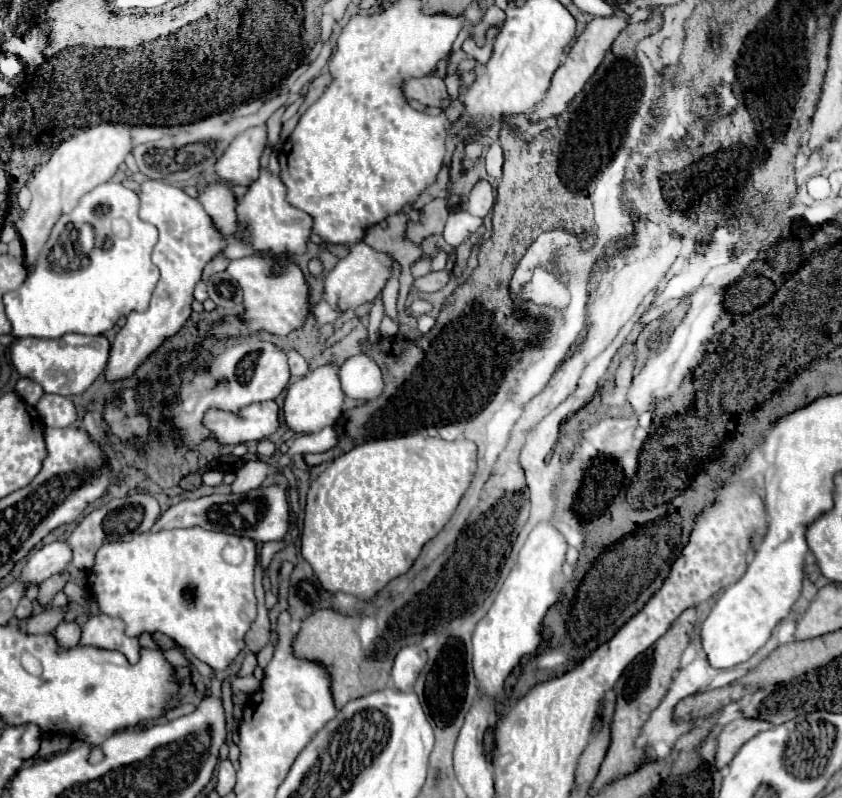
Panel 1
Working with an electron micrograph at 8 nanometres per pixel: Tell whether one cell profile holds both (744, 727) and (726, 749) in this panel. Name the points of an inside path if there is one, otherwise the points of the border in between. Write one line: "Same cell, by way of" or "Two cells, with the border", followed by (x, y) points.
Same cell, by way of (734, 738)

